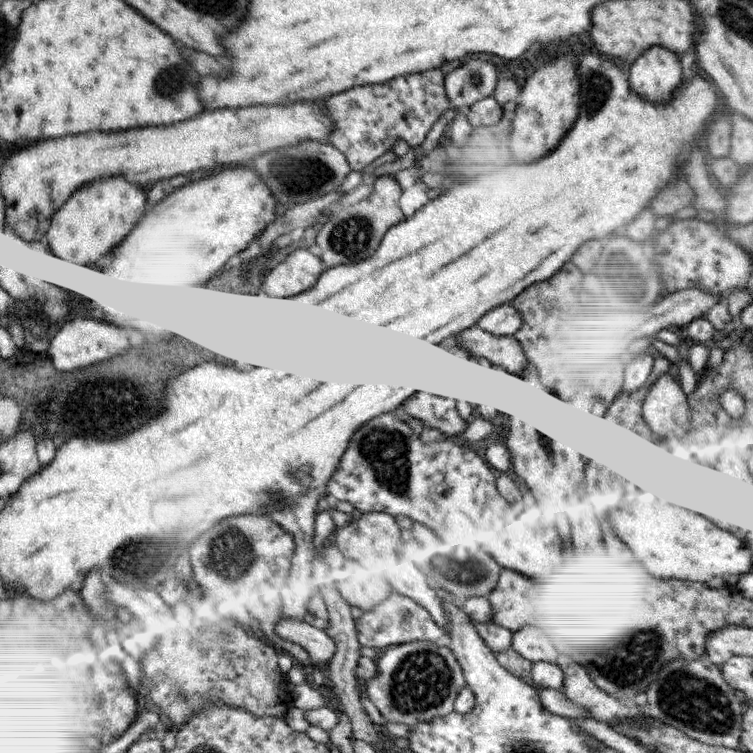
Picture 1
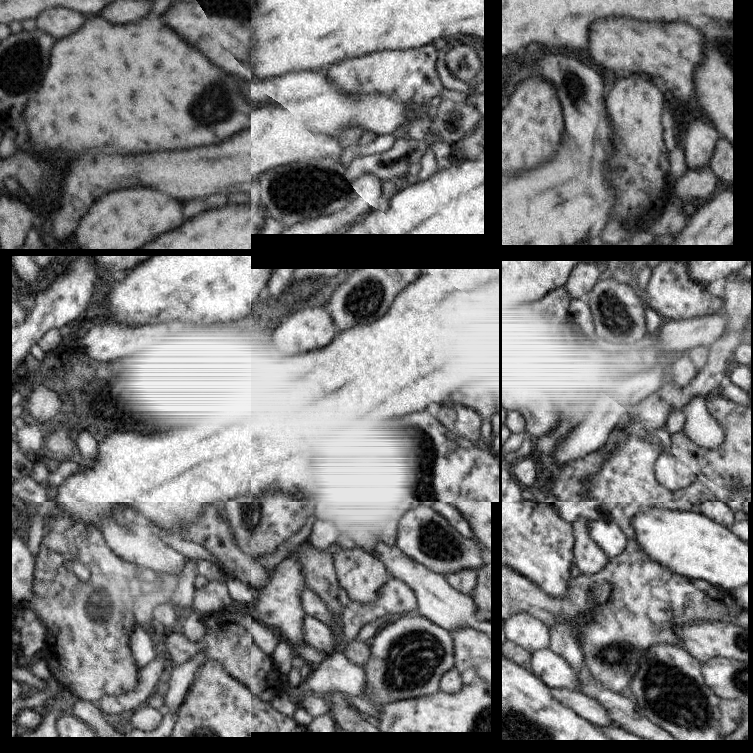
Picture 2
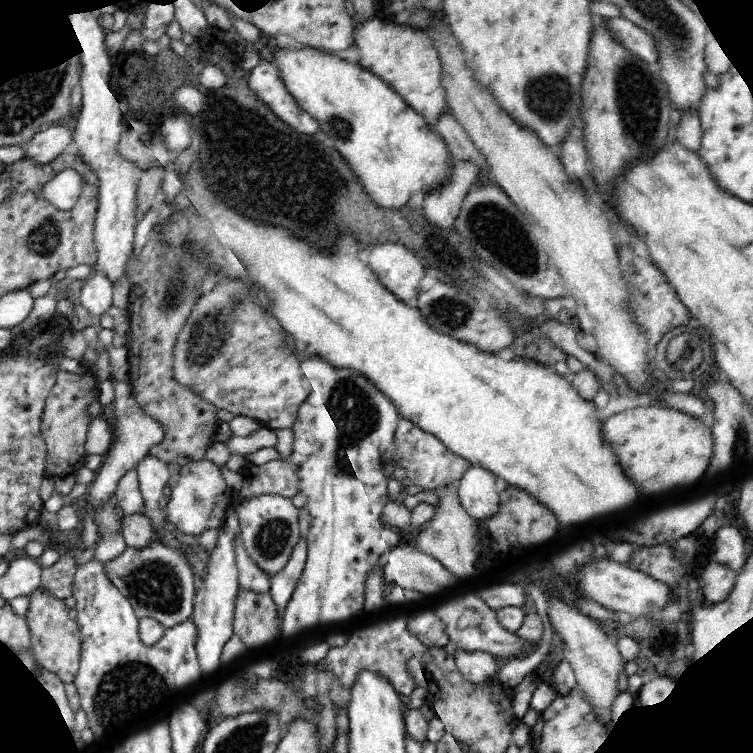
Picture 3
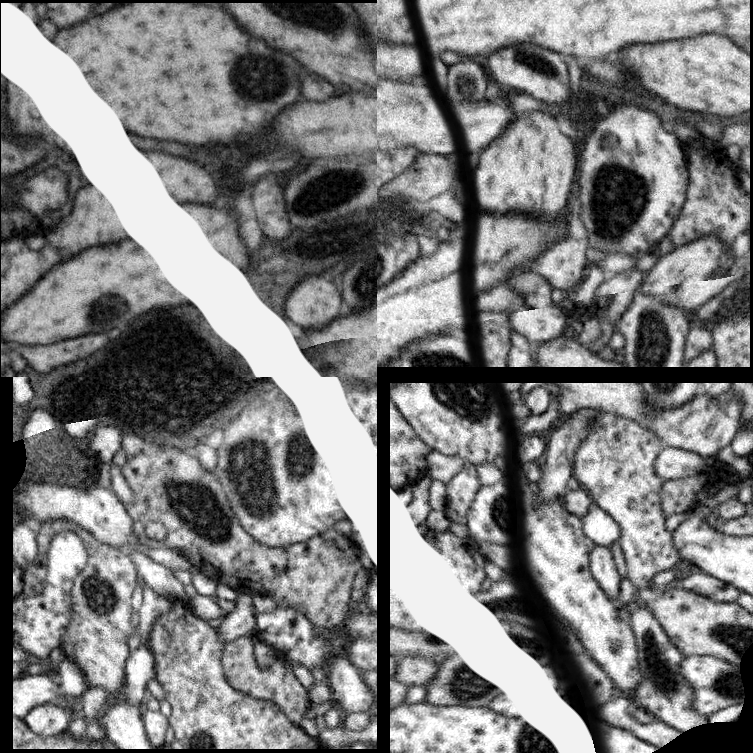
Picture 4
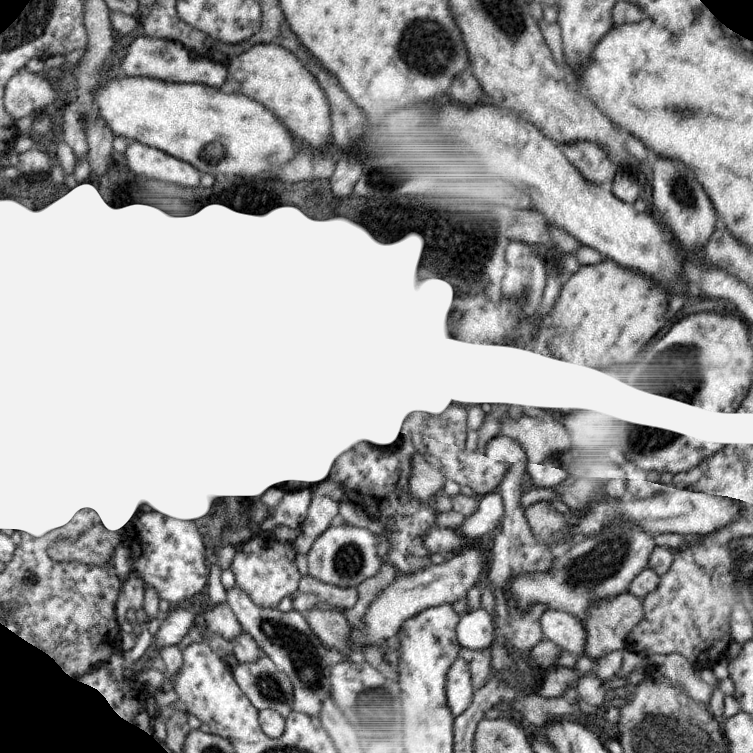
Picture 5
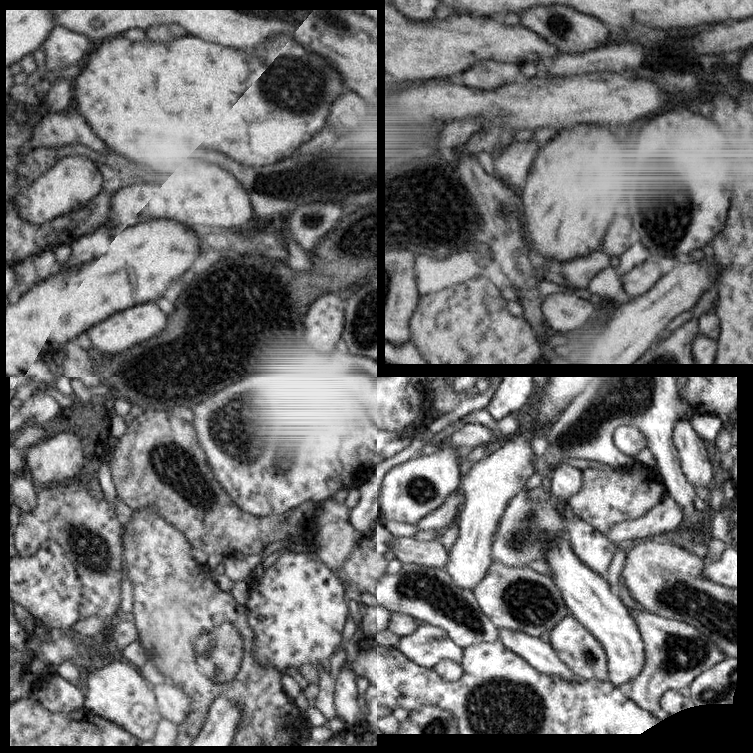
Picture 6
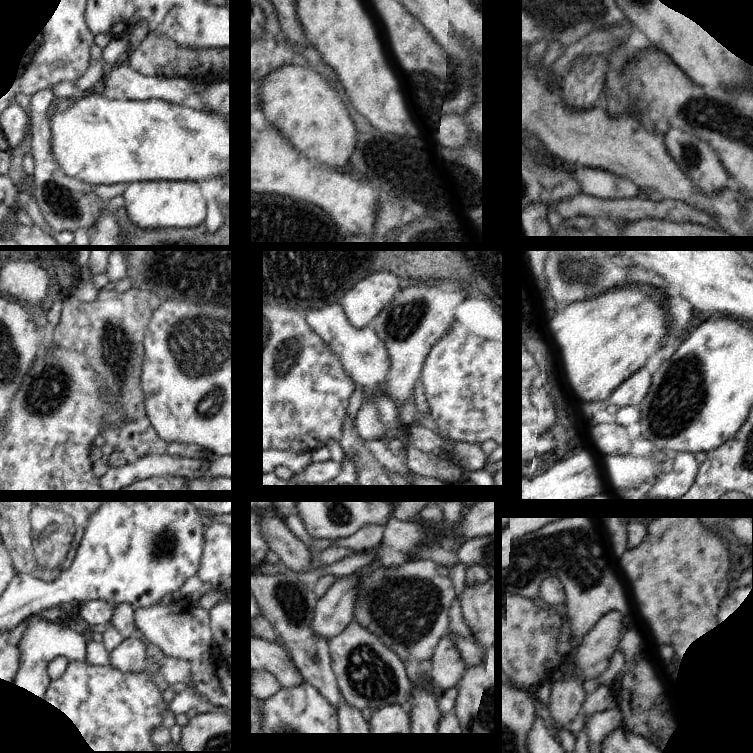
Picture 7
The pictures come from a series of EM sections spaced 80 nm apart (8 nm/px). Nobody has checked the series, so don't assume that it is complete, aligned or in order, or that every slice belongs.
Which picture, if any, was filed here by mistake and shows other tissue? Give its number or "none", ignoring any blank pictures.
none

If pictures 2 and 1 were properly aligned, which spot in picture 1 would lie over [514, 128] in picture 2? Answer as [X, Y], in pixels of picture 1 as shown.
[533, 126]

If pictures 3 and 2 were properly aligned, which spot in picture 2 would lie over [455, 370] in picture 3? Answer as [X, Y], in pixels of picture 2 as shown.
[413, 333]

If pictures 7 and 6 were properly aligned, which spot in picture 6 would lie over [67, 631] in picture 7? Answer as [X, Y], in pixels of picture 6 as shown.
[282, 719]

